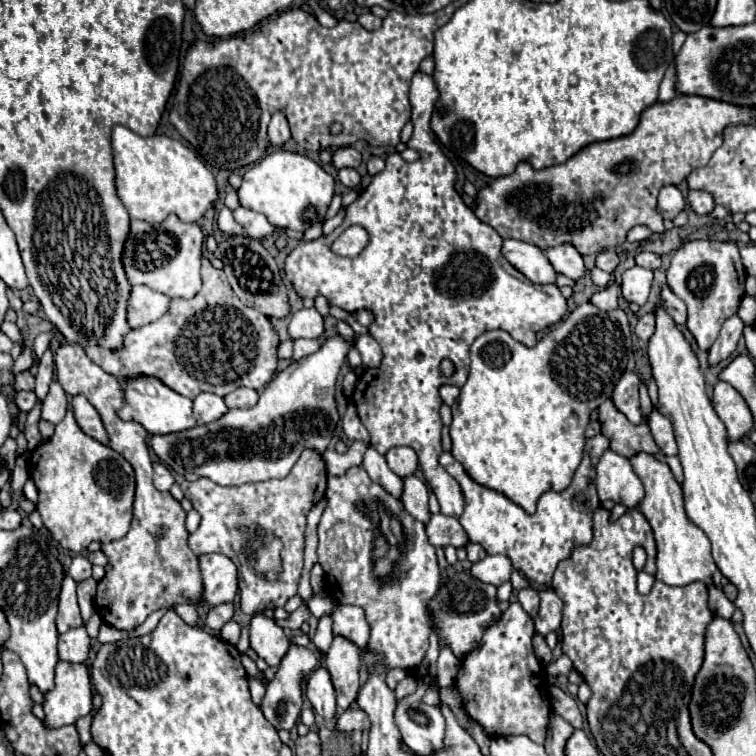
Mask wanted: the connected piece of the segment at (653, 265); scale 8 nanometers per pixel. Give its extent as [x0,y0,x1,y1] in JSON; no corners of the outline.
[634,251,662,271]

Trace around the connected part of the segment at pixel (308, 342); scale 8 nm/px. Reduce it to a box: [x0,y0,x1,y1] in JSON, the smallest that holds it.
[293,339,318,360]

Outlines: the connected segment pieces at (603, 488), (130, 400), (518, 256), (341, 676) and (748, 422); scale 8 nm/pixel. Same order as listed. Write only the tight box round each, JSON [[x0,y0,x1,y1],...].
[[596,449,644,509],[118,377,196,435],[502,239,556,285],[326,637,360,709],[712,381,754,441]]

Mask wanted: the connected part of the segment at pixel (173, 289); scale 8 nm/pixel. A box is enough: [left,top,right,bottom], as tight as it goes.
[122,215,204,299]

